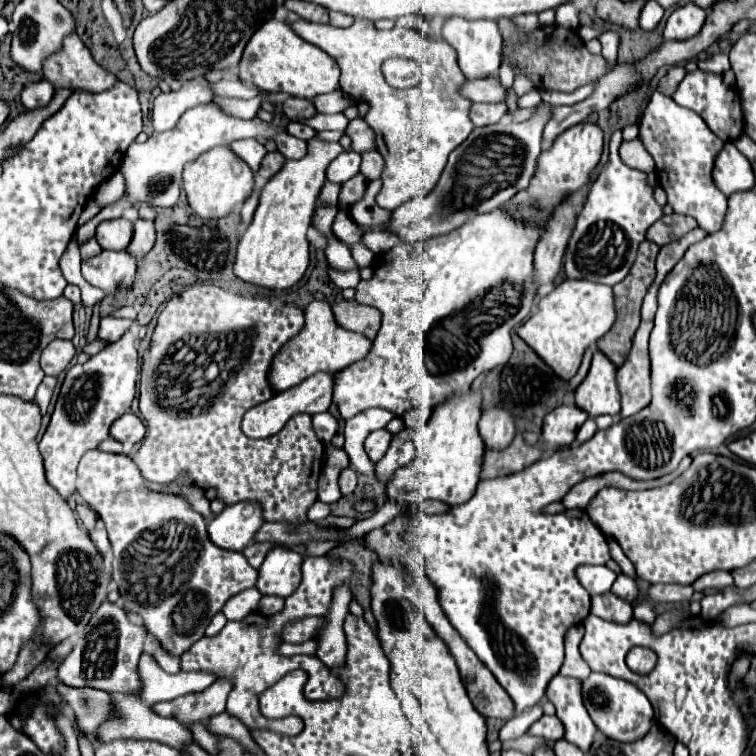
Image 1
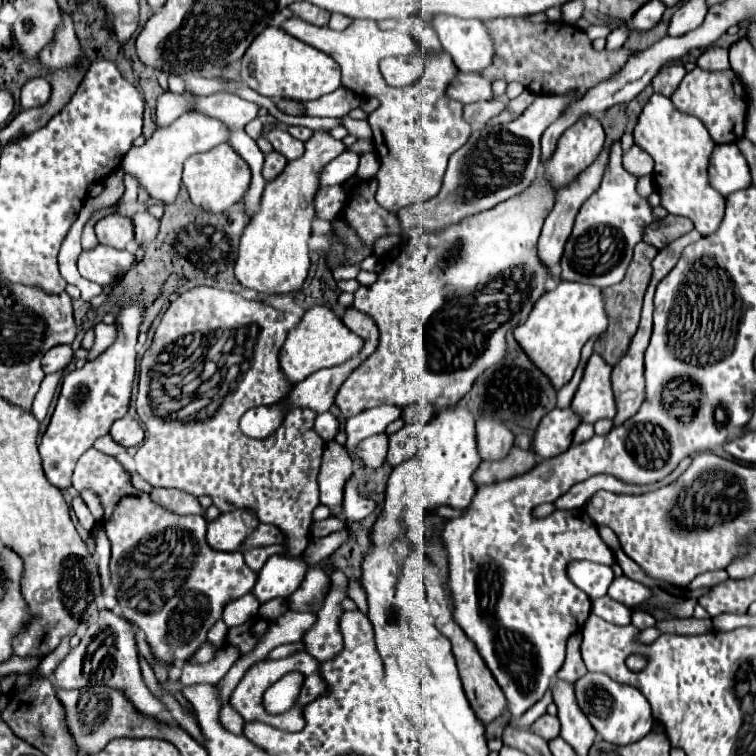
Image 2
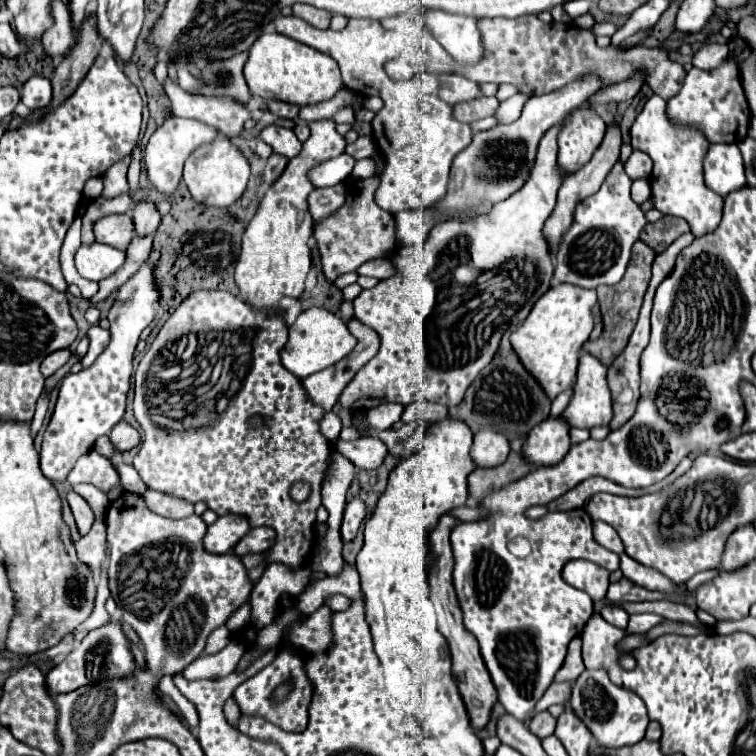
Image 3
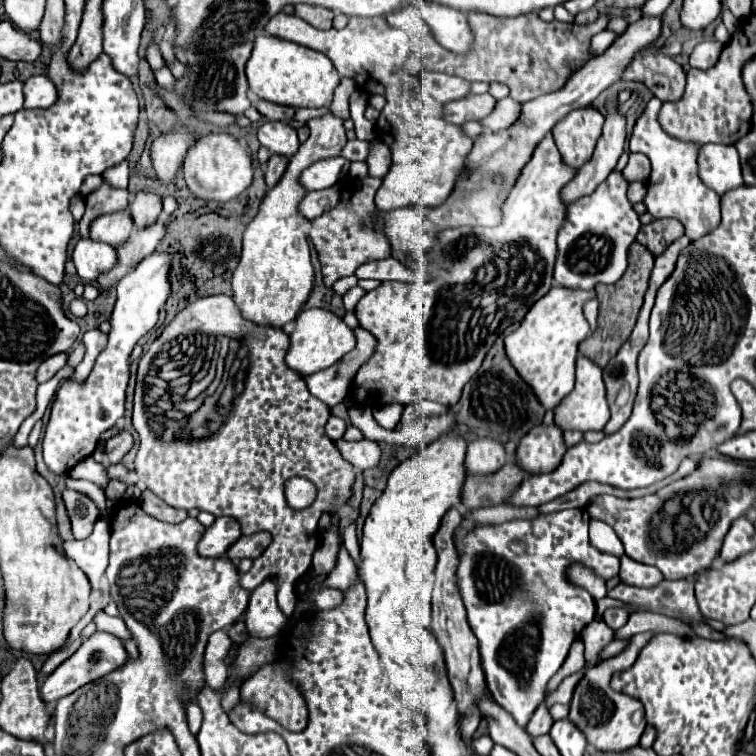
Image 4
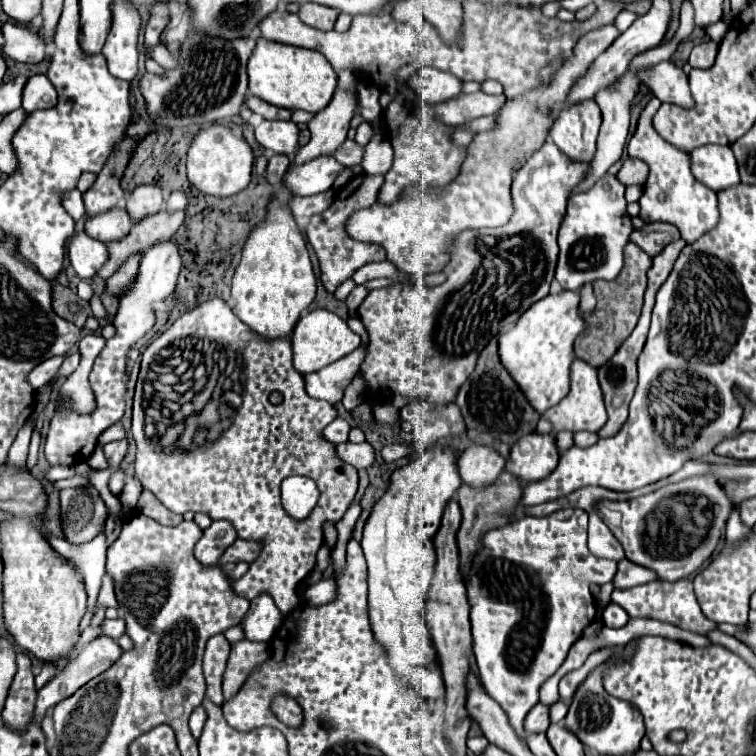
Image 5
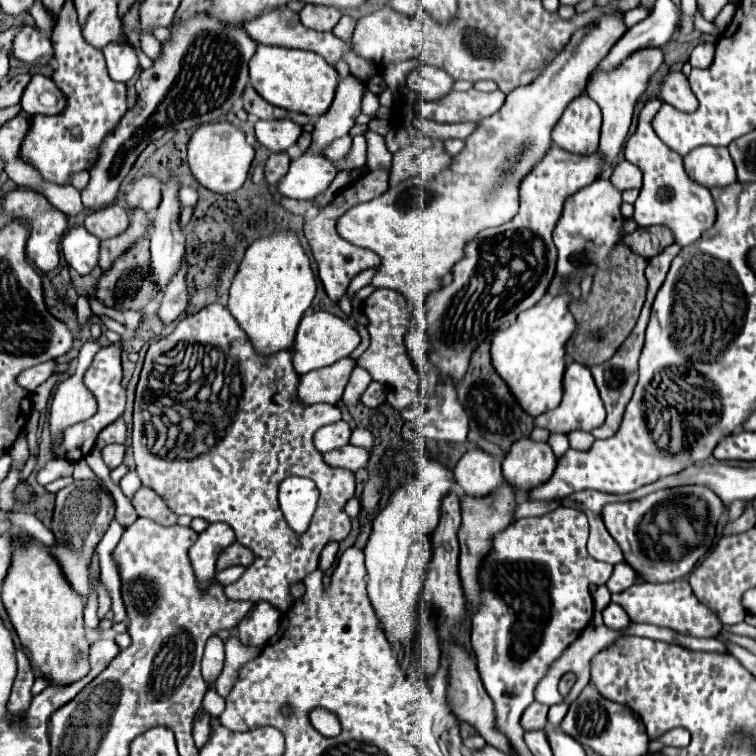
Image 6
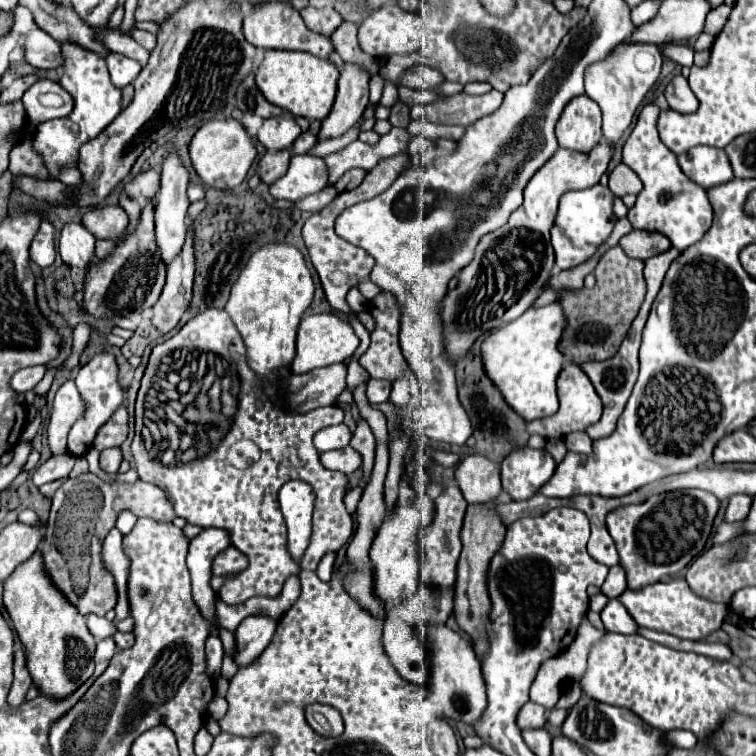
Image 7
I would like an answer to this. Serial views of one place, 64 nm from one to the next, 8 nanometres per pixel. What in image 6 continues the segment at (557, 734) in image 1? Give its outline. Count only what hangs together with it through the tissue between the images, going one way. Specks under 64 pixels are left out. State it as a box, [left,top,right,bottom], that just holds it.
[522,702,548,730]

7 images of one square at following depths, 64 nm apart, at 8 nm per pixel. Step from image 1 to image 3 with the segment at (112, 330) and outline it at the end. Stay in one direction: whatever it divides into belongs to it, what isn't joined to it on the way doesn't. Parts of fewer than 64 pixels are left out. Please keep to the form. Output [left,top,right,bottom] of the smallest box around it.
[82,326,110,368]

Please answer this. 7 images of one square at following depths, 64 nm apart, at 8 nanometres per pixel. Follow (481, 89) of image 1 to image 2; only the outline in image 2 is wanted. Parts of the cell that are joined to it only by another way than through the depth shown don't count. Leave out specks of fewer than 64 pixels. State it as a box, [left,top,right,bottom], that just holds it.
[446,72,494,104]

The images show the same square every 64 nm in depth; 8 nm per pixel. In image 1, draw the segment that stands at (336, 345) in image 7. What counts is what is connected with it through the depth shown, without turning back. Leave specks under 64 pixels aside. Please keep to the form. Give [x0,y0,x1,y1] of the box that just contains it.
[270,300,372,392]

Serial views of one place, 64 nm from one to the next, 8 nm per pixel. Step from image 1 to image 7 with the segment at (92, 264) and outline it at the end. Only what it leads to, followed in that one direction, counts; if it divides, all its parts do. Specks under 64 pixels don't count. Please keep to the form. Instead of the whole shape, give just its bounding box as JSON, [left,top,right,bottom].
[58,222,96,268]

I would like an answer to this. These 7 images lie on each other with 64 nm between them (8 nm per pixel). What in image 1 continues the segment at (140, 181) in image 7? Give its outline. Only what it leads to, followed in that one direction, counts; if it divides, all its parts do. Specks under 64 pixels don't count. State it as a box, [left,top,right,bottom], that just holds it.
[128,218,156,258]

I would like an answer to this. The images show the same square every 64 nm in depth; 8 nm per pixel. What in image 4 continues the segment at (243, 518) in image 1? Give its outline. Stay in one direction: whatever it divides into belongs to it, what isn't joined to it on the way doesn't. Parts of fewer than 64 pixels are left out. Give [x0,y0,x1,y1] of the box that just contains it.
[198,518,240,558]

